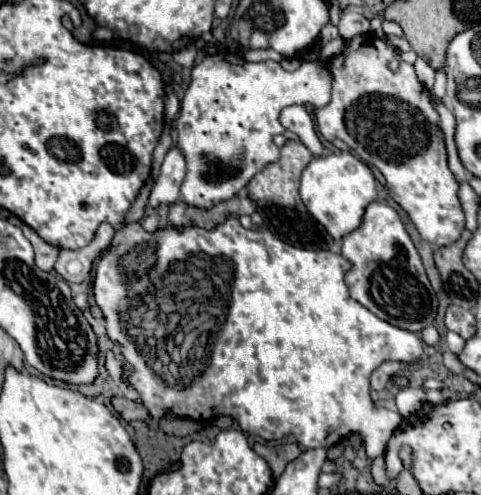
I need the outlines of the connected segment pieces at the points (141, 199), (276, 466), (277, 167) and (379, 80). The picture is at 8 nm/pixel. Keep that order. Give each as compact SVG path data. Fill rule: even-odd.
M153 177L147 179L147 183L141 187L141 193L137 195L135 203L131 205L131 211L127 211L127 219L125 219L125 225L129 223L135 223L143 217L143 211L145 211L145 205L147 205L147 199L149 199L149 191L153 187Z
M255 443L253 449L255 449L257 455L261 455L269 463L269 467L273 471L273 479L277 479L283 473L283 469L287 467L287 463L297 459L299 453L301 453L297 443L287 443L287 445L281 445L281 447L269 447L269 445Z
M289 141L287 145L281 147L279 163L273 163L261 173L257 173L249 181L247 193L249 193L249 199L257 203L257 211L263 217L265 227L277 237L281 237L285 243L291 243L293 247L303 247L303 249L331 249L335 241L329 239L325 229L307 213L299 197L299 177L311 159L313 155L303 143Z
M371 33L351 39L343 53L333 57L329 63L329 71L333 75L333 99L325 107L315 111L315 119L319 133L327 141L341 139L363 163L373 165L381 171L389 197L409 213L421 239L435 247L445 247L455 243L455 239L459 239L461 231L465 229L465 215L457 195L459 181L447 165L445 139L439 127L439 113L435 111L433 97L419 83L413 65L401 61L395 73L389 69L389 61L397 55L399 53L393 47L389 47L385 41L377 39Z

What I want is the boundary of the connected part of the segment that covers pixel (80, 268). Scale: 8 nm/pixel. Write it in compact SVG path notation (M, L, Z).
M101 223L93 241L87 247L81 249L61 249L59 259L55 263L55 271L67 281L67 283L81 283L91 275L93 261L101 255L103 249L113 241L115 227L109 223Z

